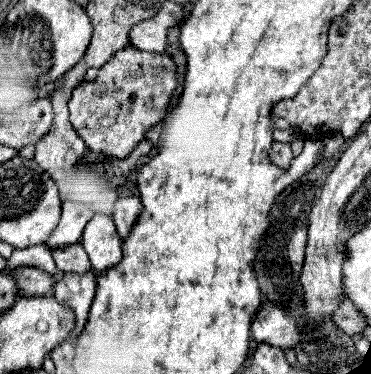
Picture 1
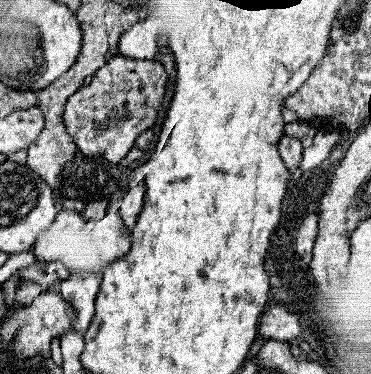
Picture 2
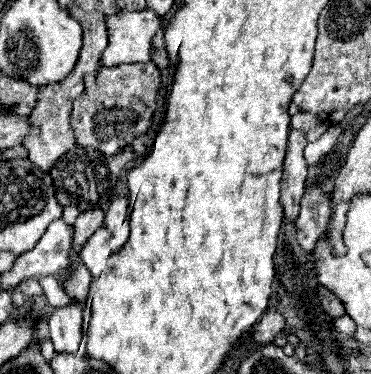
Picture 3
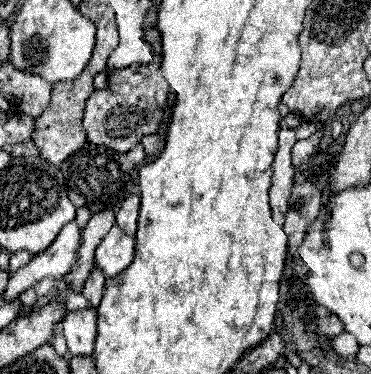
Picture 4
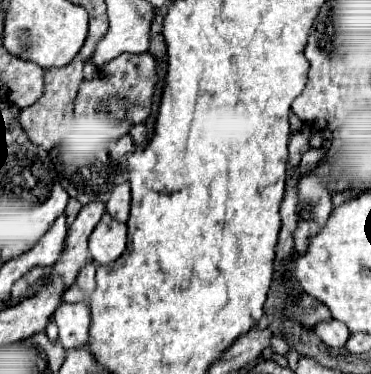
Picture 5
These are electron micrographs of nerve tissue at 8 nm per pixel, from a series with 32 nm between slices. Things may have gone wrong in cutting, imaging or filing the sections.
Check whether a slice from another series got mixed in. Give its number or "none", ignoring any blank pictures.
none

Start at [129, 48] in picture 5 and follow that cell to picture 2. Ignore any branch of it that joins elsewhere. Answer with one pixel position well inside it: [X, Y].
[140, 41]

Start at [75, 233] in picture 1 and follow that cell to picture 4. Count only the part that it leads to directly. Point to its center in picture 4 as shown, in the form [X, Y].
[63, 256]

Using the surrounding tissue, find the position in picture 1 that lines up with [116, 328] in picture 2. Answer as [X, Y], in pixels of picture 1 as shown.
[109, 335]

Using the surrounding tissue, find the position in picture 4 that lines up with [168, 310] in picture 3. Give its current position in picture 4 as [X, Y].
[173, 331]

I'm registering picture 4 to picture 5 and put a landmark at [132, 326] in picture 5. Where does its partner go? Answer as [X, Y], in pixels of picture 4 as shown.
[141, 336]

